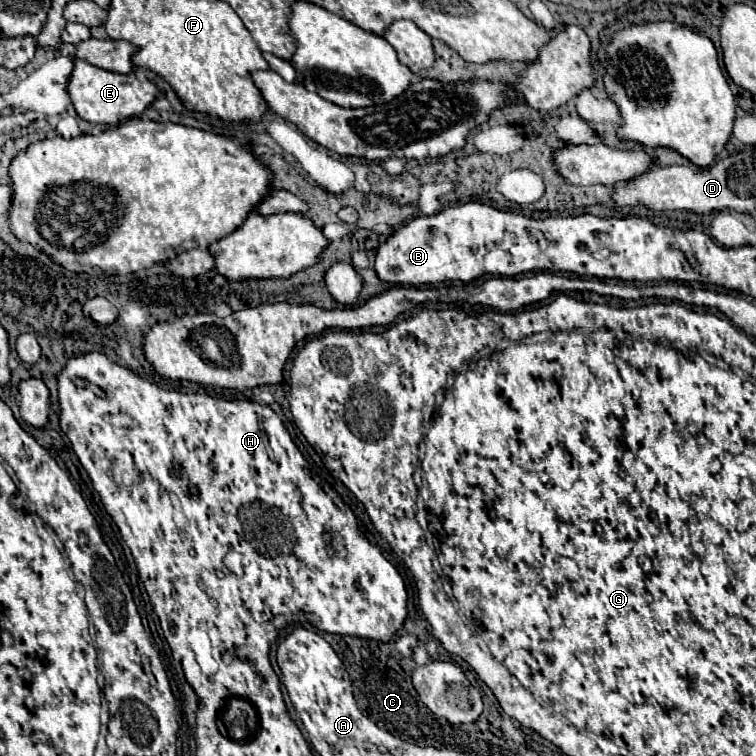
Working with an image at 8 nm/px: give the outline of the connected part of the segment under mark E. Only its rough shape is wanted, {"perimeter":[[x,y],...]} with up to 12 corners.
{"perimeter":[[81,59],[69,97],[81,119],[117,125],[159,95],[155,81]]}

